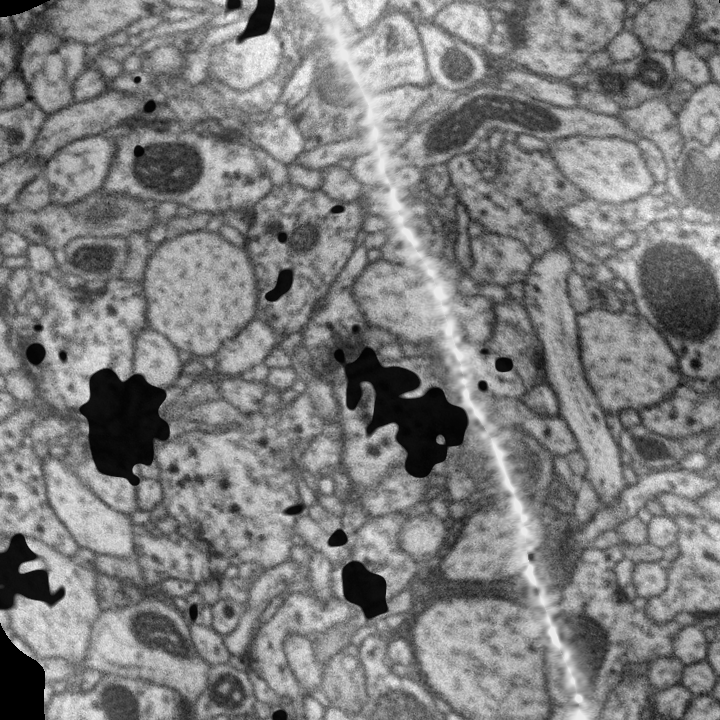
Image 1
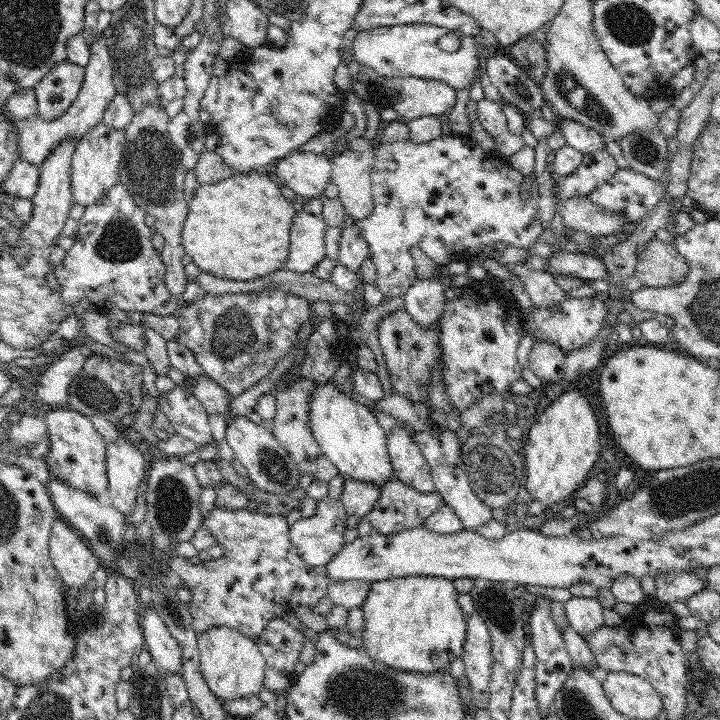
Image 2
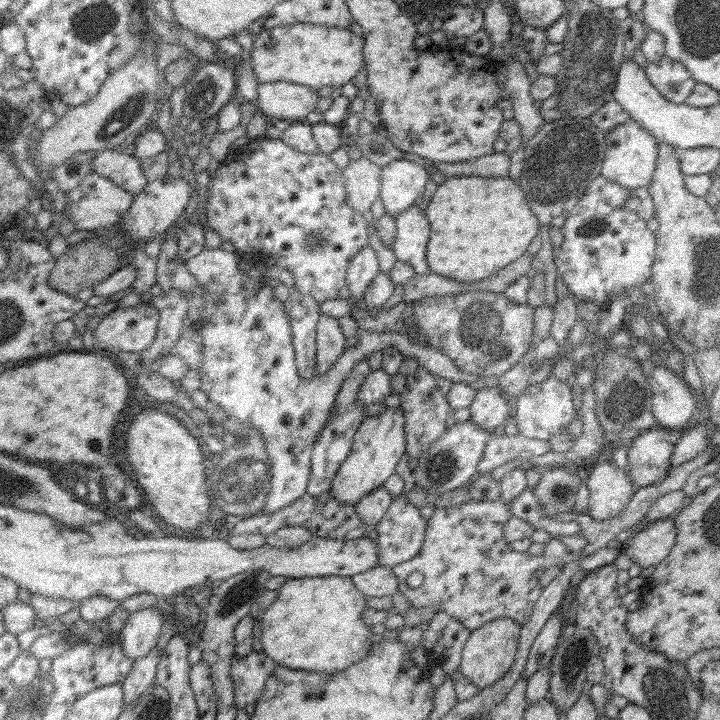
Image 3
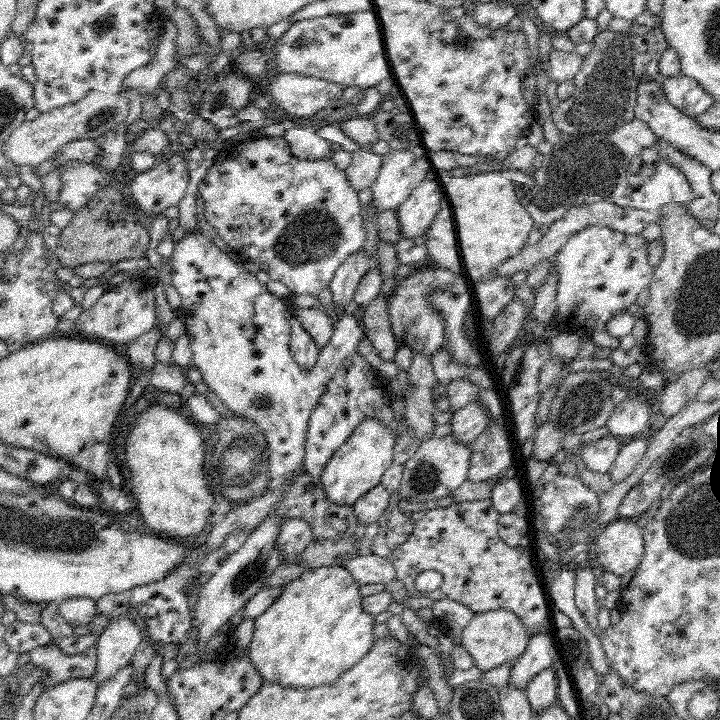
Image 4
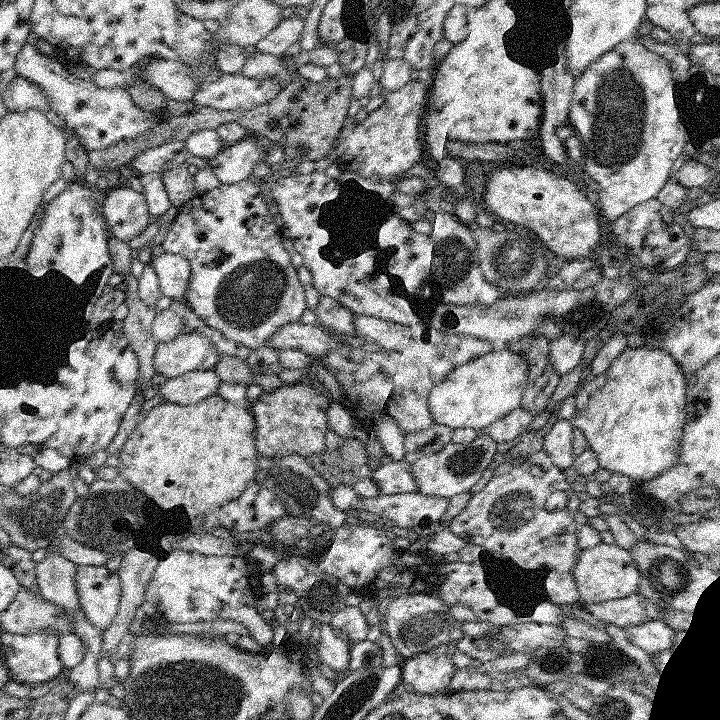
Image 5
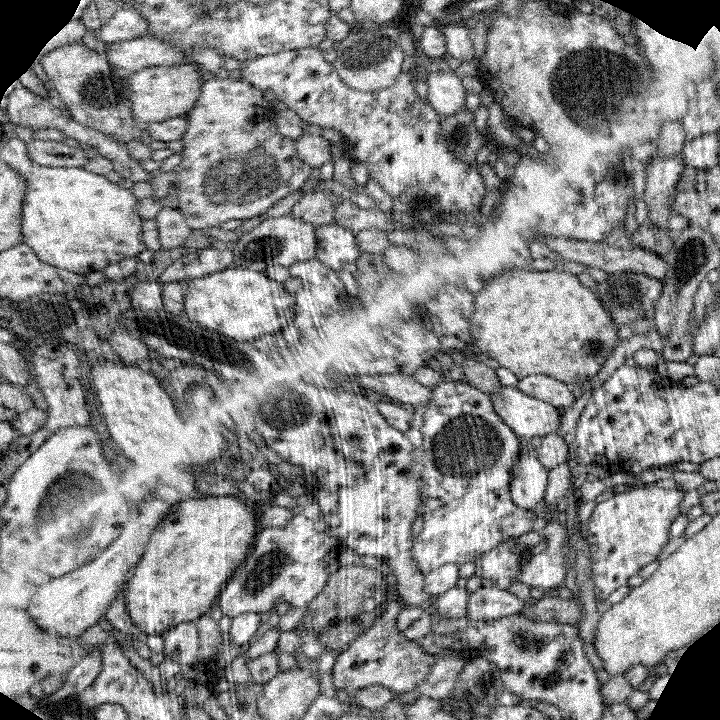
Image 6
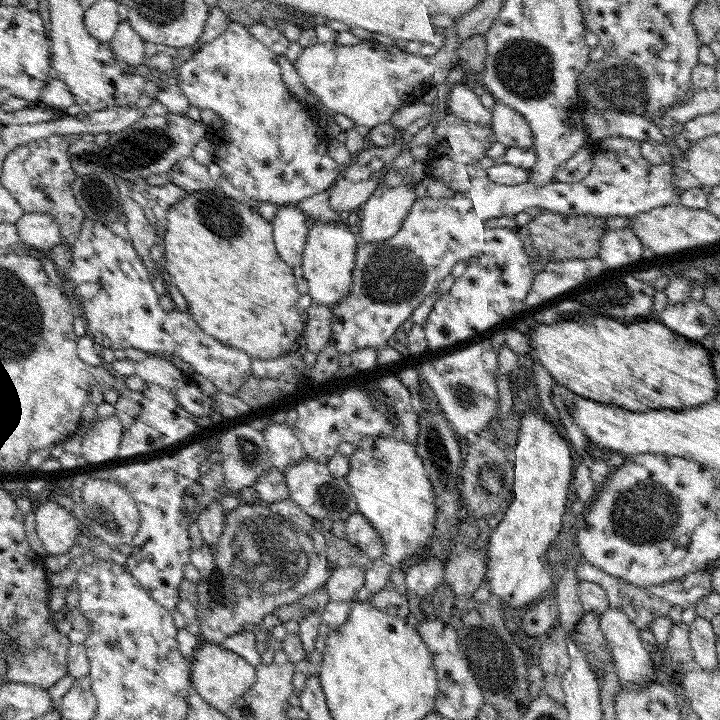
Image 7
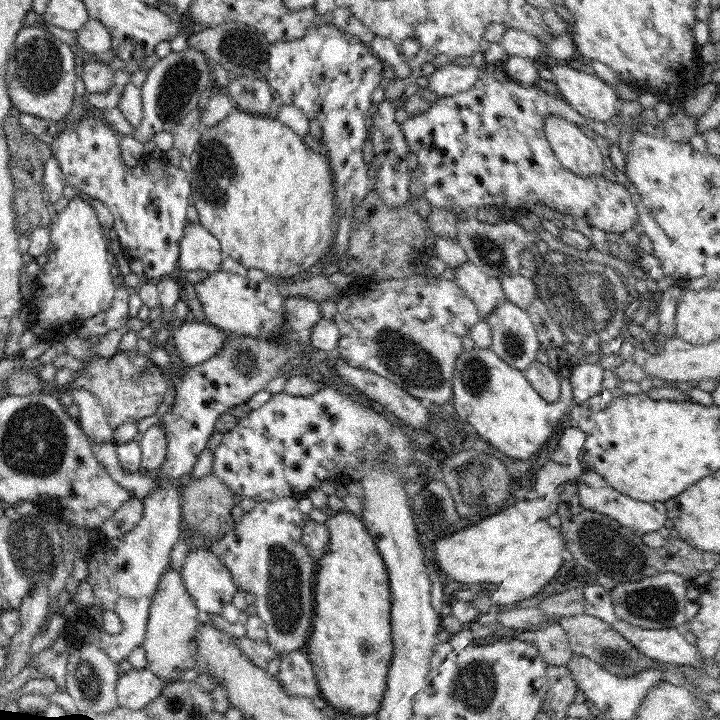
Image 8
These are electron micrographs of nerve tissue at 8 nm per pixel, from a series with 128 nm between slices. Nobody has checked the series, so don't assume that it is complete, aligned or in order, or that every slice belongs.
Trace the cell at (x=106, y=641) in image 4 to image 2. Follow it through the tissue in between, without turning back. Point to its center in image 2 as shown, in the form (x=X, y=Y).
(x=584, y=614)

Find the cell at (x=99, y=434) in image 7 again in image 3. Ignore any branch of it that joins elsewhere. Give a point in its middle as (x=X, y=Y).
(x=648, y=456)

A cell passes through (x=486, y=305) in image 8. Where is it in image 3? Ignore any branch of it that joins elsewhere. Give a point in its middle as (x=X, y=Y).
(x=489, y=409)

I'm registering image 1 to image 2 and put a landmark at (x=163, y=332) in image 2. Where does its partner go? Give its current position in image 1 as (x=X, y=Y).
(x=286, y=177)

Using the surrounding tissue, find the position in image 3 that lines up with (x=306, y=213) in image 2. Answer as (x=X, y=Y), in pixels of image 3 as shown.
(x=404, y=219)

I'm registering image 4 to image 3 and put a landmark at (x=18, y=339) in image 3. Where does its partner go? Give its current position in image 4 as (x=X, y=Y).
(x=16, y=319)

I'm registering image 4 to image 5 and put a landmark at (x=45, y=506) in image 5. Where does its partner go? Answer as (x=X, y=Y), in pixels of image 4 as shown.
(x=590, y=113)

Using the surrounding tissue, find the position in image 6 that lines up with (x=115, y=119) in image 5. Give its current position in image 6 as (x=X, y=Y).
(x=525, y=652)

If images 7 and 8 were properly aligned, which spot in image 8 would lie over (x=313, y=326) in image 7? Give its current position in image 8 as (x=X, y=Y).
(x=285, y=291)

